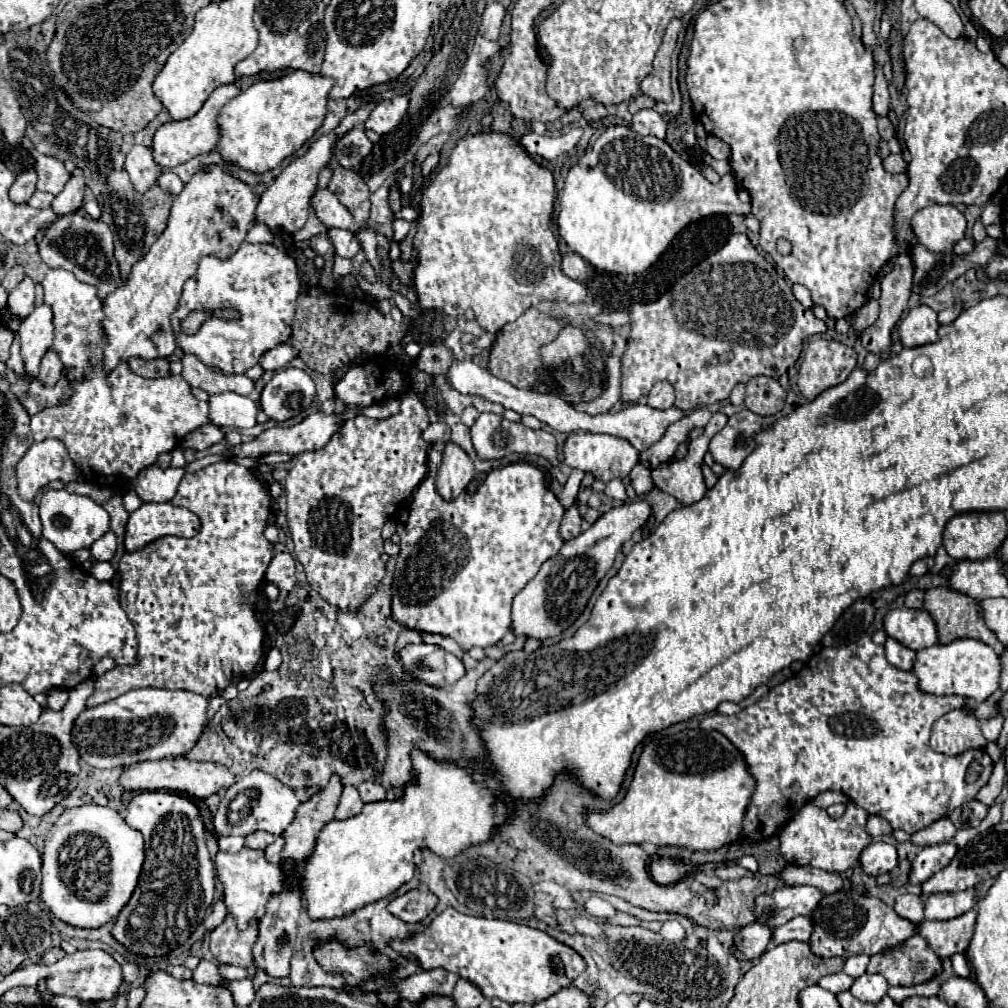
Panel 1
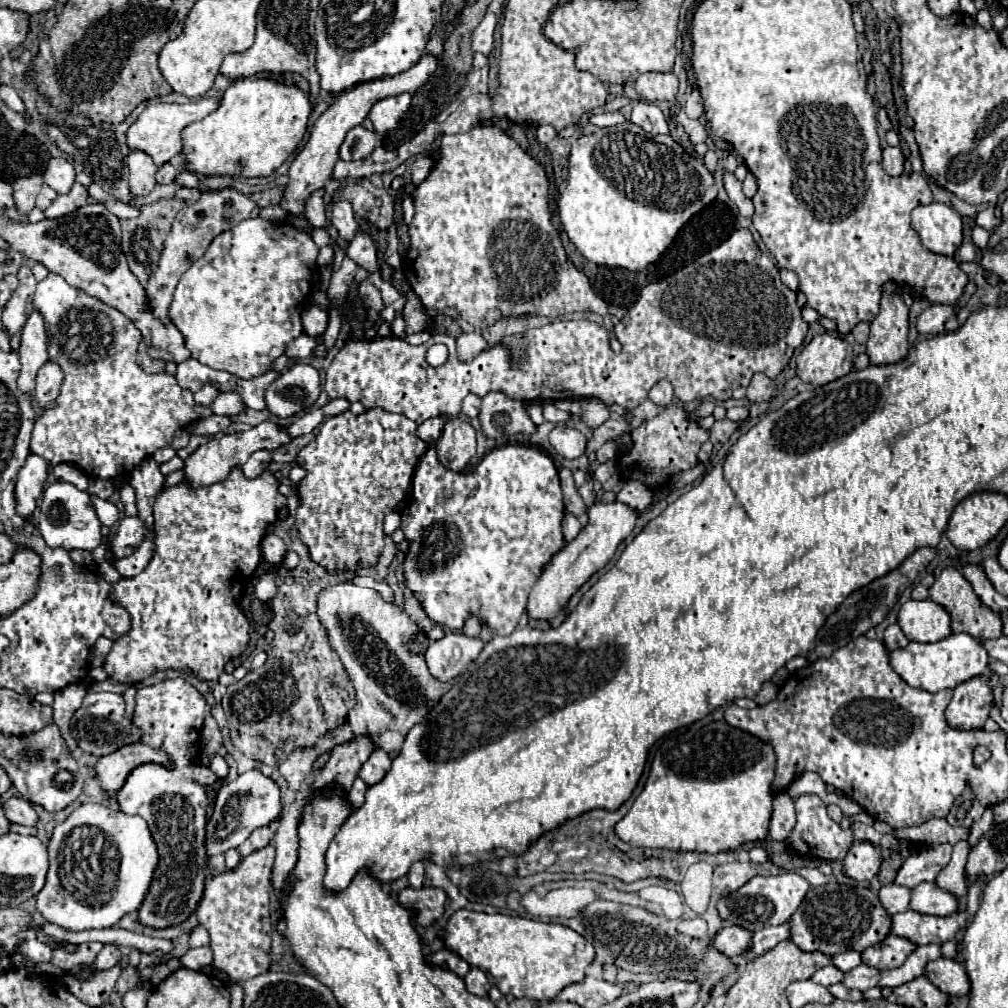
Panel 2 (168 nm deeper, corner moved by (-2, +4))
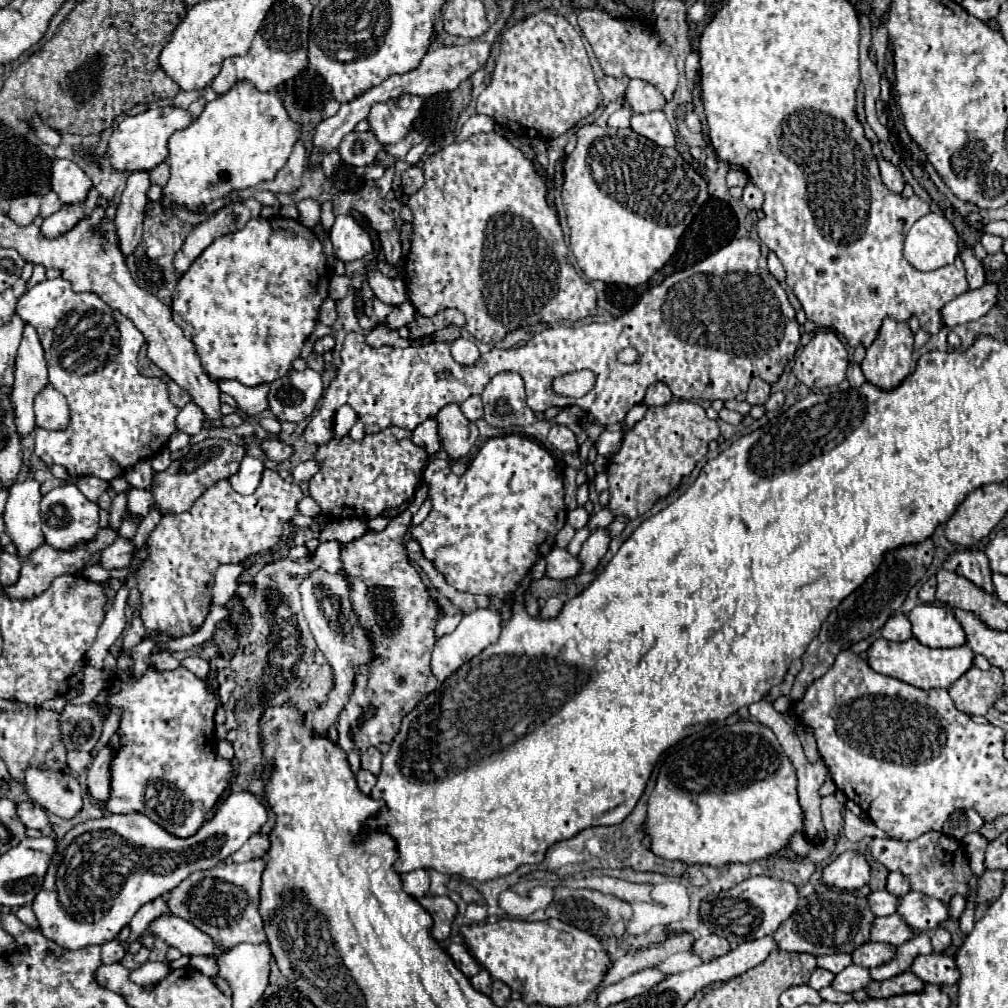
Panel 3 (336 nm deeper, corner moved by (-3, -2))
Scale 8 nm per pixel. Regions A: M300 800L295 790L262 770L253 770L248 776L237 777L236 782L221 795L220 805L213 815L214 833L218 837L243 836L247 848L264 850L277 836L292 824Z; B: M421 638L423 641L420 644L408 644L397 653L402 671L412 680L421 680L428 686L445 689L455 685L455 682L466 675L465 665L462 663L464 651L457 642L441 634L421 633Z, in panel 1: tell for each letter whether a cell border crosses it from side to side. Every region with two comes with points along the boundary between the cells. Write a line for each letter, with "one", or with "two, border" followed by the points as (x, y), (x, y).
A: two, border (245, 837), (256, 830), (265, 830), (276, 837)
B: two, border (423, 641), (435, 643), (443, 647), (461, 661)

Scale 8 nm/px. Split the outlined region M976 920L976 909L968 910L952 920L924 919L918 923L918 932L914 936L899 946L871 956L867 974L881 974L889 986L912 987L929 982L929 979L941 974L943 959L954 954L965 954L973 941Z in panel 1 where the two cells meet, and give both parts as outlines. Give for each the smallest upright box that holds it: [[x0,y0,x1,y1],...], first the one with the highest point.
[[918,909,976,958],[867,934,941,987]]

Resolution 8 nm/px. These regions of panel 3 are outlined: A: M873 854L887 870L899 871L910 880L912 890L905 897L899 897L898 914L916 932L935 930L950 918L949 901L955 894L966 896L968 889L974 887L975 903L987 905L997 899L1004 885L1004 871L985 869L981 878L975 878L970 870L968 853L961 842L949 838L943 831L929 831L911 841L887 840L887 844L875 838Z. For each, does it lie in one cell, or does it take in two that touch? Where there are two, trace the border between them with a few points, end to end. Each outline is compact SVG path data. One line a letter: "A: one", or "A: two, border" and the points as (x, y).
A: two, border (912, 889), (930, 896), (948, 903)

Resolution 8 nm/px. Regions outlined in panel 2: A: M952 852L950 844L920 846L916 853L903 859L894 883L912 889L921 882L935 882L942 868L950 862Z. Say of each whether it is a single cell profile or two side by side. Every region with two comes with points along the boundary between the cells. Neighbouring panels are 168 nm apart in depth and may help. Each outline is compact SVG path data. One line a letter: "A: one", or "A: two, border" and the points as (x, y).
A: one

